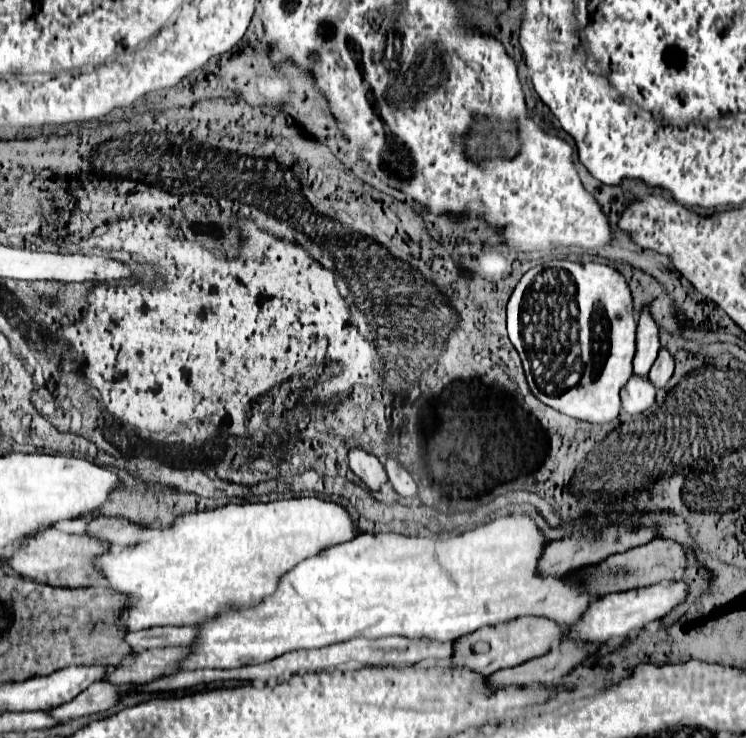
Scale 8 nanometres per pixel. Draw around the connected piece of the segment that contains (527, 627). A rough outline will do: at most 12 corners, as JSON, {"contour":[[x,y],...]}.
{"contour":[[522,617],[456,639],[452,665],[488,677],[548,653],[566,635]]}

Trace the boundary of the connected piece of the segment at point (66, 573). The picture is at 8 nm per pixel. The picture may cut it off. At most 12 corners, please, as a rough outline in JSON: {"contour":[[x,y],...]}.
{"contour":[[46,529],[8,563],[34,583],[90,587],[110,545]]}

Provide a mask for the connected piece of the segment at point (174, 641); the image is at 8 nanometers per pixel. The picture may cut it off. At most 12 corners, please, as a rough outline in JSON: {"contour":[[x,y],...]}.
{"contour":[[150,627],[130,631],[134,649],[190,645],[196,627]]}

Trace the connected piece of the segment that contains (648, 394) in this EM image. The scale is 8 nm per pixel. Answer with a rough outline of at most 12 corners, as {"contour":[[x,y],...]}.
{"contour":[[632,375],[620,391],[622,411],[642,413],[654,405],[656,387]]}

